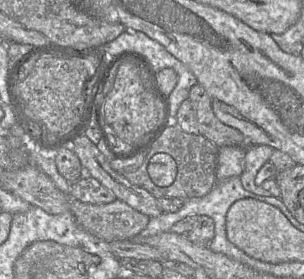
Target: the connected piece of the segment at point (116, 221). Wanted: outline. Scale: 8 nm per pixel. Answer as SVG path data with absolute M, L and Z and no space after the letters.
M70 198L69 211L83 230L106 242L130 240L150 220L119 199L107 204L89 204Z

